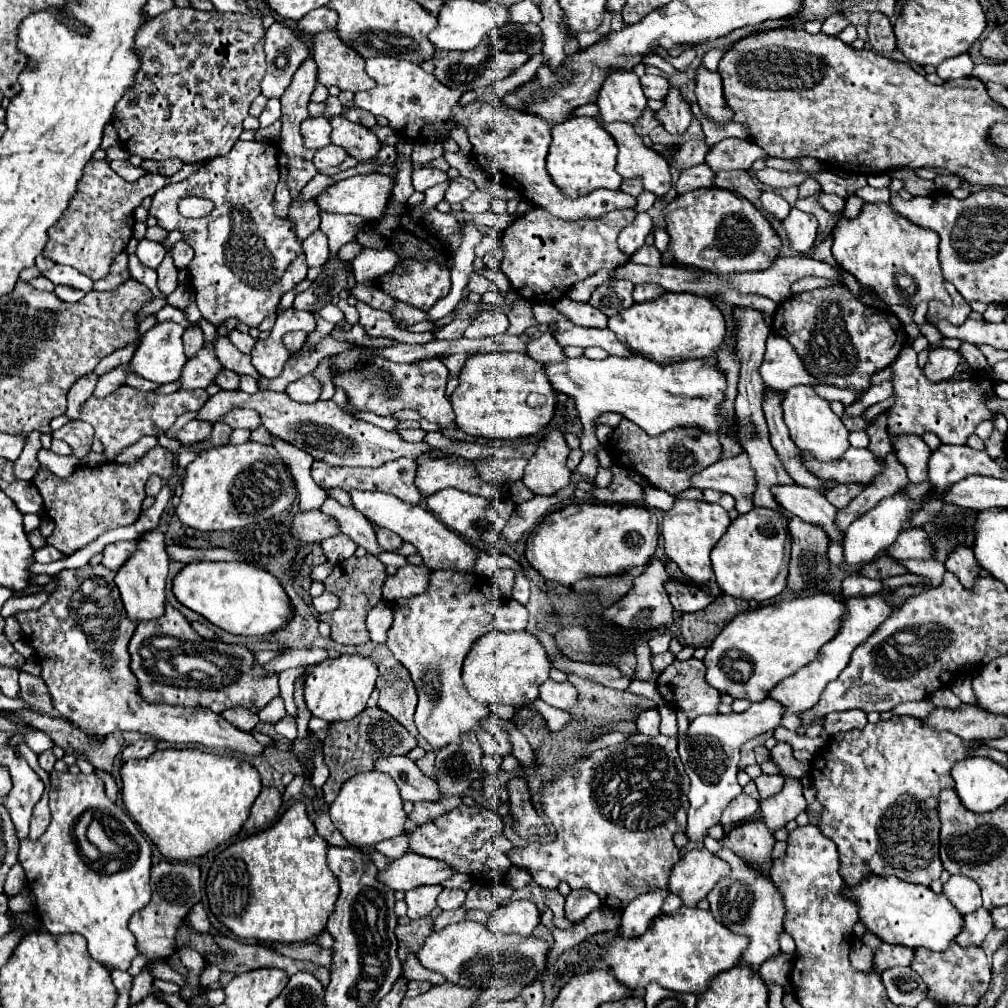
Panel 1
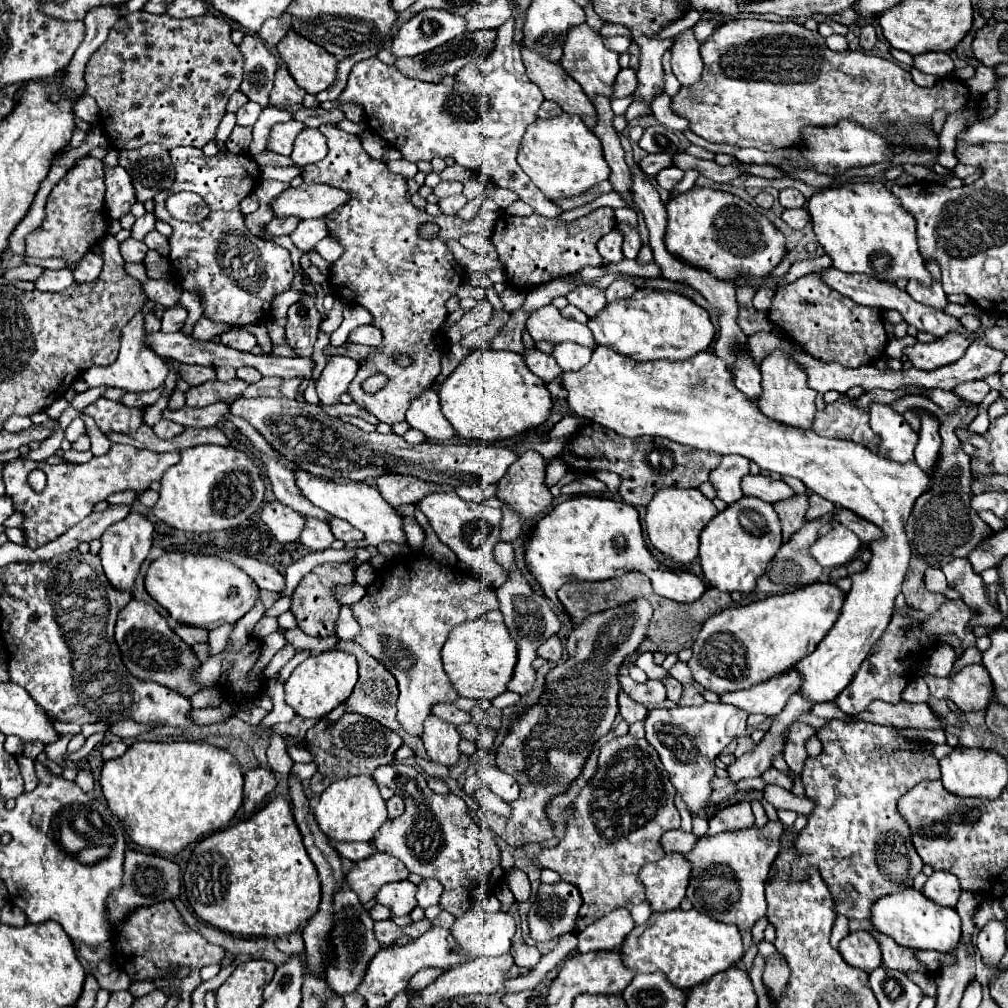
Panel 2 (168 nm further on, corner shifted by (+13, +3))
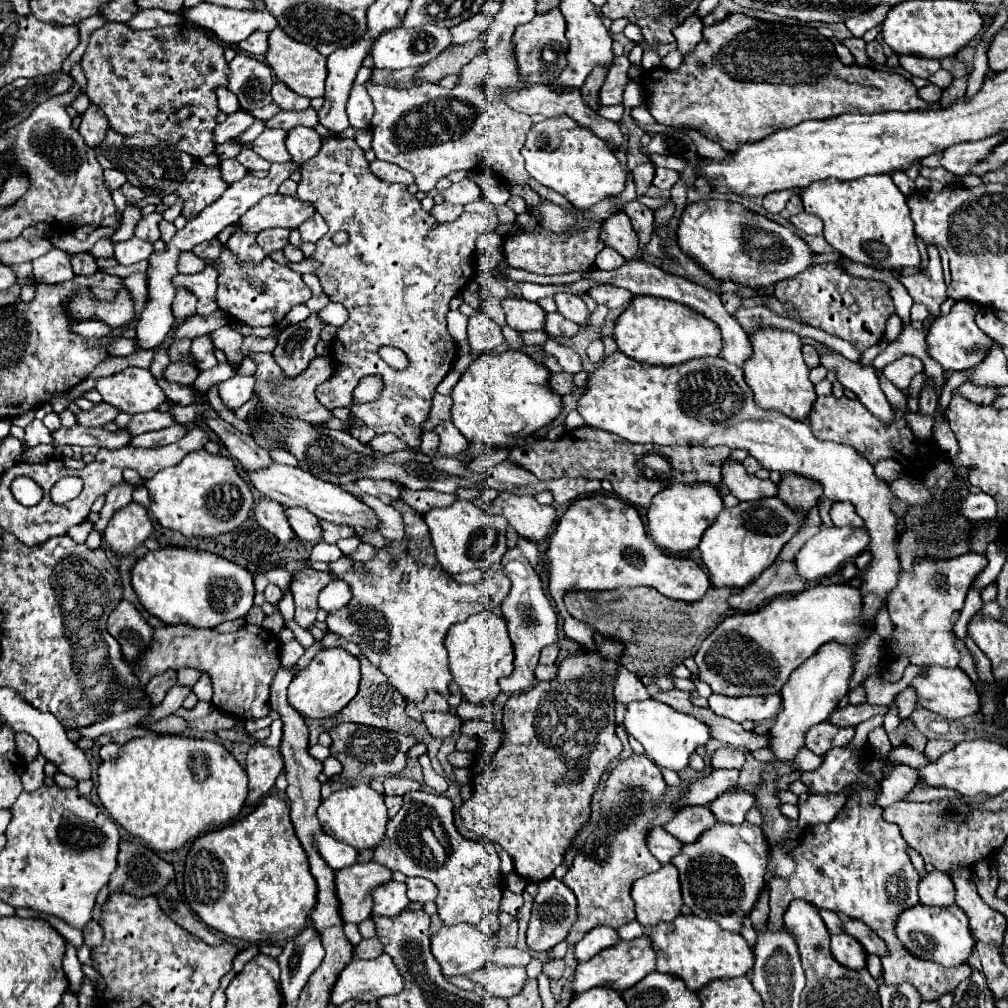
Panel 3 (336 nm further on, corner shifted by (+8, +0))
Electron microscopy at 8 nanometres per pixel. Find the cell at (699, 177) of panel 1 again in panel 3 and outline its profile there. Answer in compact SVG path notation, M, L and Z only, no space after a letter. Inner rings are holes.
M656 168L656 176L654 176L654 186L660 190L670 190L676 182L680 180L680 174L676 170L668 170L668 168Z

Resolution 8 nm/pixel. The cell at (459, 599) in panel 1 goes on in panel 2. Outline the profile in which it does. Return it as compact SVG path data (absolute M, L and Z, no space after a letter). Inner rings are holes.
M415 551L395 559L393 565L375 573L365 597L351 605L361 627L361 633L353 641L397 679L397 719L409 735L421 737L423 721L431 715L431 705L453 703L457 699L457 691L451 687L441 663L441 647L451 627L497 609L499 601L493 587L487 587L479 577L467 575L459 567L449 567Z

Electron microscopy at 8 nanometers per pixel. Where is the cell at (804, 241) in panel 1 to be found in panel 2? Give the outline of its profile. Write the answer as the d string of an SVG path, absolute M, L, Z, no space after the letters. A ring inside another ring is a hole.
M785 209L781 219L791 227L791 229L803 229L809 223L809 213L805 209Z

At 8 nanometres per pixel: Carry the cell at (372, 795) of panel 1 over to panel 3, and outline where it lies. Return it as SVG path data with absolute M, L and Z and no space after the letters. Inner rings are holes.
M360 782L354 786L344 786L338 792L332 792L326 800L322 800L322 804L318 806L318 820L328 836L346 842L358 850L364 850L364 848L376 848L384 838L388 812L384 796L378 794L374 788L370 788L368 782Z

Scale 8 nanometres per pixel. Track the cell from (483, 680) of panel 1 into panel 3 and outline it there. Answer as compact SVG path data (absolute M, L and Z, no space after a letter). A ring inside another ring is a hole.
M482 610L476 616L452 626L444 638L448 650L448 666L454 676L454 682L460 686L464 698L472 704L486 704L500 694L498 680L510 676L514 666L514 648L506 632L504 618L496 616L492 610Z

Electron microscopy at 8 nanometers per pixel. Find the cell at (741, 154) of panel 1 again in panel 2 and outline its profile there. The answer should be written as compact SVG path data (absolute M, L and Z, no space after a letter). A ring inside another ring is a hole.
M687 171L685 173L685 177L677 183L677 187L673 187L671 189L671 197L675 197L675 195L681 195L681 193L685 193L685 191L689 191L693 185L695 185L695 179L699 177L699 173L697 171Z

